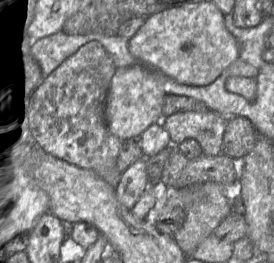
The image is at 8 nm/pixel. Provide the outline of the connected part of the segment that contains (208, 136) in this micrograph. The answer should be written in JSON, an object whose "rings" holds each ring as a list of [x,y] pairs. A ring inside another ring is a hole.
{"rings":[[[184,111],[162,118],[163,127],[170,135],[171,144],[178,146],[186,139],[196,140],[203,155],[222,154],[223,136],[227,119],[212,111]]]}

